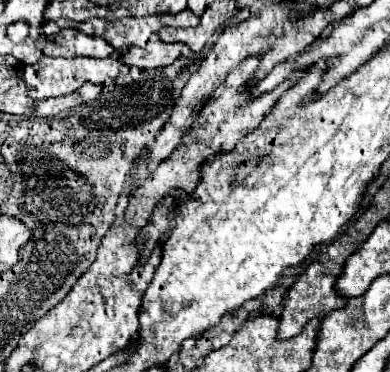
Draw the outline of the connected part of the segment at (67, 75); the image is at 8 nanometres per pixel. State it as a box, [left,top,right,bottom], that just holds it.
[24,52,122,100]

